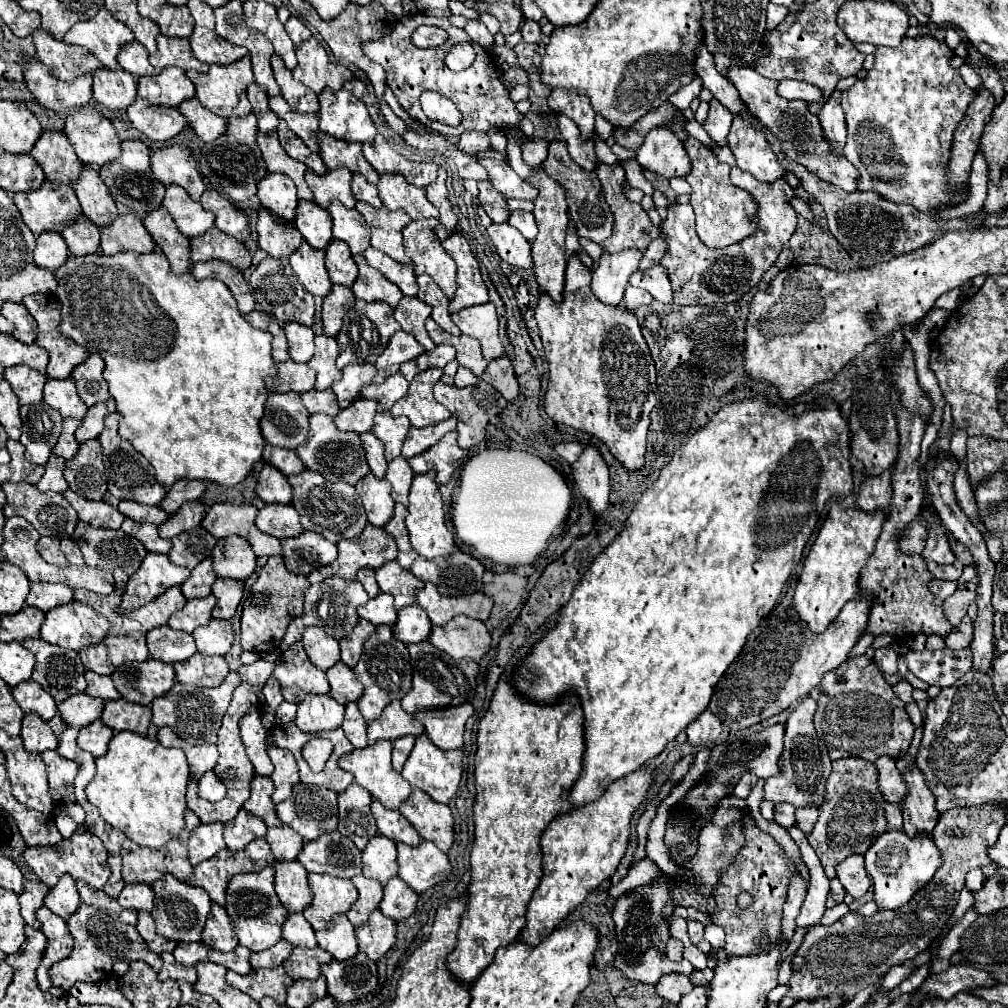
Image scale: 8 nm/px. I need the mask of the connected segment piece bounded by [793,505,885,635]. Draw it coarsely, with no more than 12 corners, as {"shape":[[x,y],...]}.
{"shape":[[829,511],[803,561],[797,615],[819,635],[857,597],[883,513]]}

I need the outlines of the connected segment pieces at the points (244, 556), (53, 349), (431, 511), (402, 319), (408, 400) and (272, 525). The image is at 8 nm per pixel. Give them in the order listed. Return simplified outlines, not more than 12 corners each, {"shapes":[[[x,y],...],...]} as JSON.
{"shapes":[[[243,537],[219,539],[213,565],[219,579],[247,579],[257,565]],[[29,295],[35,343],[49,351],[47,375],[71,377],[87,349],[61,335],[59,299]],[[433,473],[415,475],[407,515],[413,549],[451,555],[455,535]],[[403,297],[395,321],[427,351],[435,347],[425,331],[431,307]],[[427,369],[389,409],[419,429],[451,417],[433,397],[443,369]],[[265,505],[257,529],[277,539],[303,529],[293,505]]]}

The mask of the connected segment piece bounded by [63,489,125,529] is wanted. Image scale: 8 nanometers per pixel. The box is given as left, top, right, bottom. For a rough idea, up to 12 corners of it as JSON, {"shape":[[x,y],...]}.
{"shape":[[71,489],[63,495],[79,521],[119,529],[125,517],[105,501],[85,501]]}

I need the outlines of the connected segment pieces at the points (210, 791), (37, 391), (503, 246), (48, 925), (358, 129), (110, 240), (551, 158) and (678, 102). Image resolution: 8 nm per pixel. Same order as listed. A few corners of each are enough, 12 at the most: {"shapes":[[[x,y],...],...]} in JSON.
{"shapes":[[[215,771],[199,781],[199,795],[219,801],[227,795],[227,785]],[[27,365],[7,367],[19,405],[41,401],[45,375]],[[507,223],[487,233],[503,261],[533,267],[531,245]],[[47,907],[37,911],[47,937],[37,969],[41,989],[51,987],[51,965],[69,957],[75,939],[65,919]],[[319,95],[319,129],[343,141],[373,141],[361,99]],[[135,213],[101,229],[101,251],[153,253],[155,241]],[[551,141],[547,173],[567,189],[579,237],[611,237],[613,213],[595,171]],[[701,79],[675,91],[669,101],[687,109],[701,91]]]}

